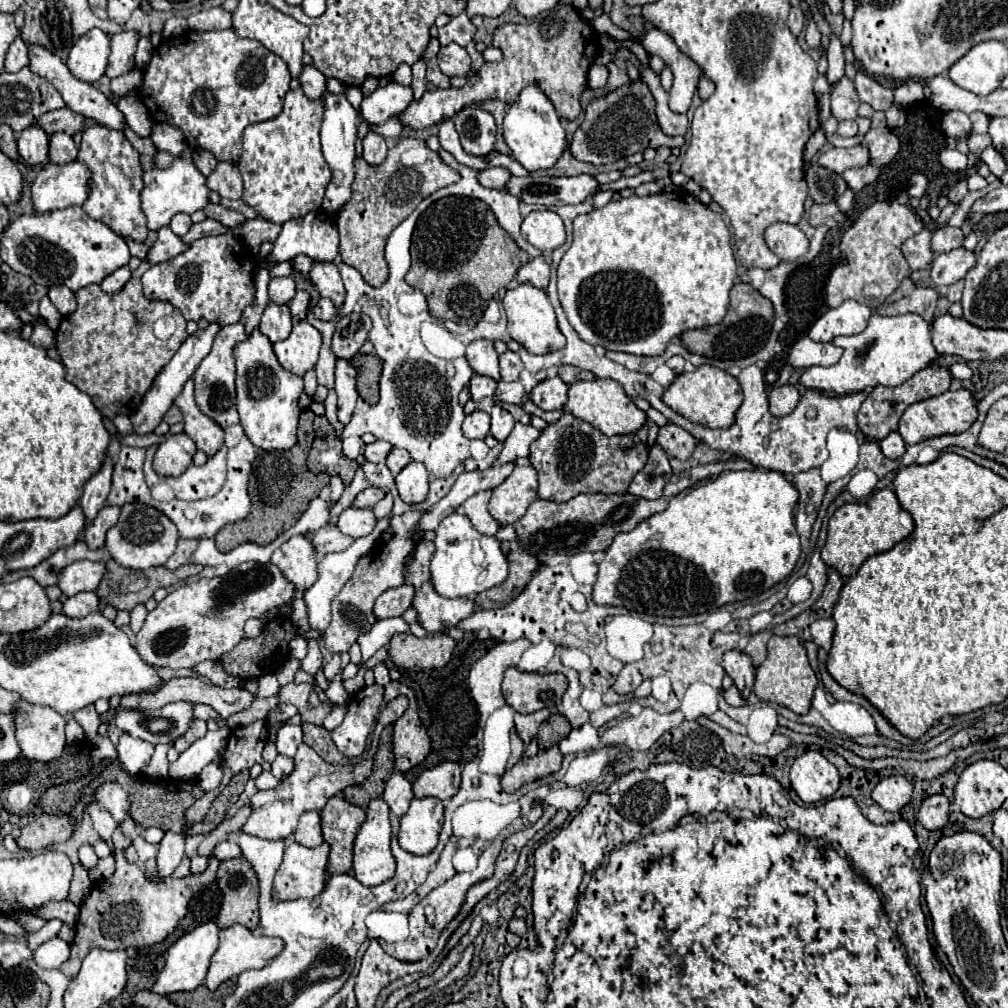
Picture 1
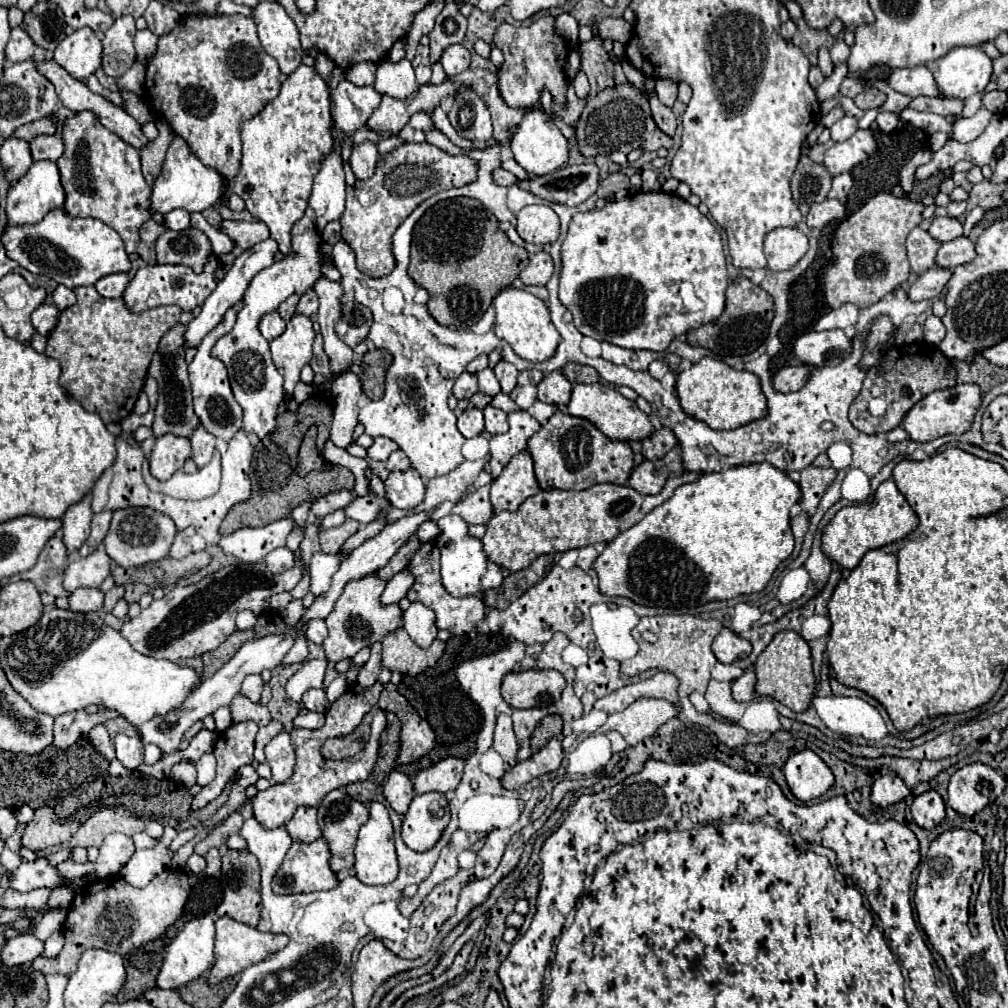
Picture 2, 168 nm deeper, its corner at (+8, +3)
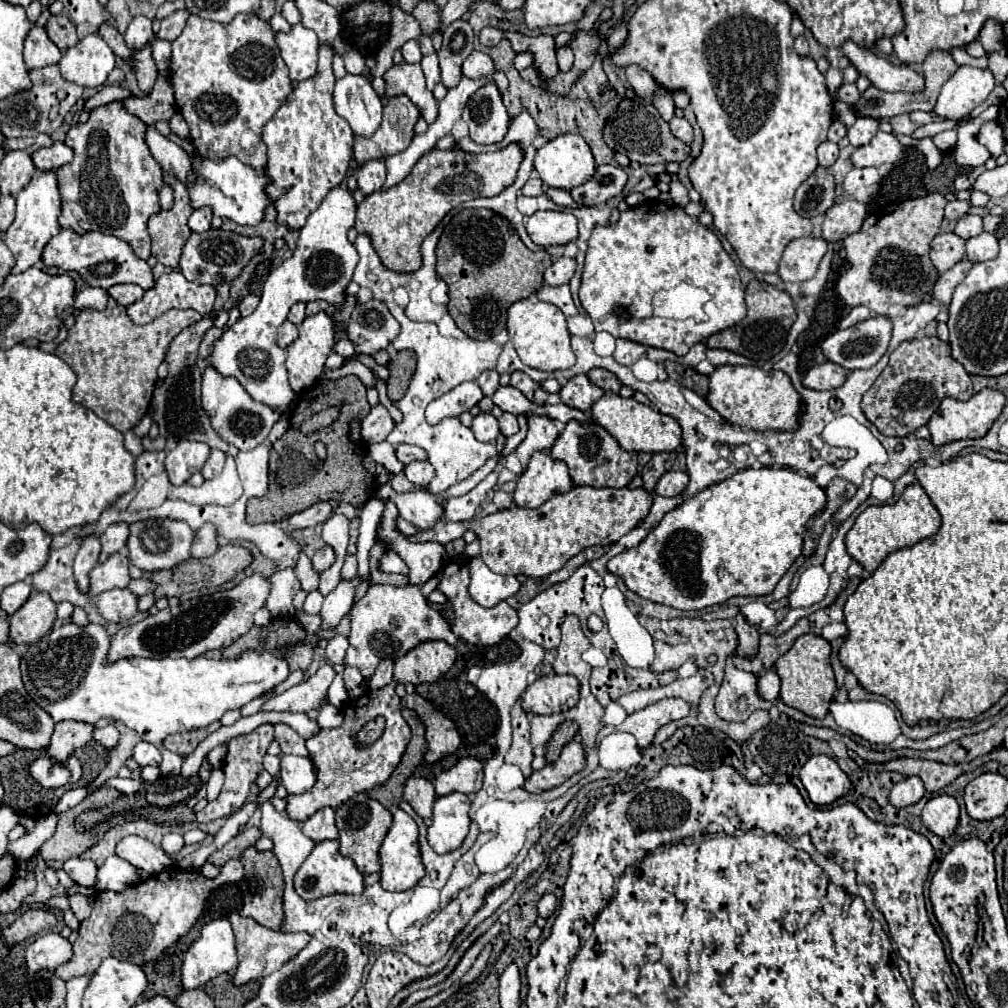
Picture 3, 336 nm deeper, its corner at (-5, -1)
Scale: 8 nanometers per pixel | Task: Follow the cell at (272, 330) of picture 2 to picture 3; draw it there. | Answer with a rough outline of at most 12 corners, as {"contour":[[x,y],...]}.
{"contour":[[285,320],[277,332],[277,344],[287,348],[297,340],[297,326]]}

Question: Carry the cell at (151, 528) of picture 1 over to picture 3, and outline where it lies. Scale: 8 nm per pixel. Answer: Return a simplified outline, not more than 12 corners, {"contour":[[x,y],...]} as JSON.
{"contour":[[179,520],[133,522],[129,560],[143,572],[191,556],[195,532]]}

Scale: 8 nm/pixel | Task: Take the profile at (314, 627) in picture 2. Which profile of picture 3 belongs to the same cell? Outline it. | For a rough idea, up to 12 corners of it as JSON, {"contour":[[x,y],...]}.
{"contour":[[335,636],[325,648],[331,664],[343,664],[347,646],[345,636]]}

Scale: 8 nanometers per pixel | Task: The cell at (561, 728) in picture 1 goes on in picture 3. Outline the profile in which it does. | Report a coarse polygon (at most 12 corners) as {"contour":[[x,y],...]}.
{"contour":[[571,720],[555,730],[547,744],[547,762],[559,758],[561,748],[577,736]]}

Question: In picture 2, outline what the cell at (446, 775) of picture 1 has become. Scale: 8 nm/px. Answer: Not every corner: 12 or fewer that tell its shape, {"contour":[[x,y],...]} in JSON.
{"contour":[[444,758],[414,778],[416,794],[456,790],[464,762]]}

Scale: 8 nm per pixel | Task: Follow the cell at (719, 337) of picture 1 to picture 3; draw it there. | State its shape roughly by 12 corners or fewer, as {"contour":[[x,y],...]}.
{"contour":[[749,282],[747,316],[709,348],[765,362],[797,320],[791,296]]}

